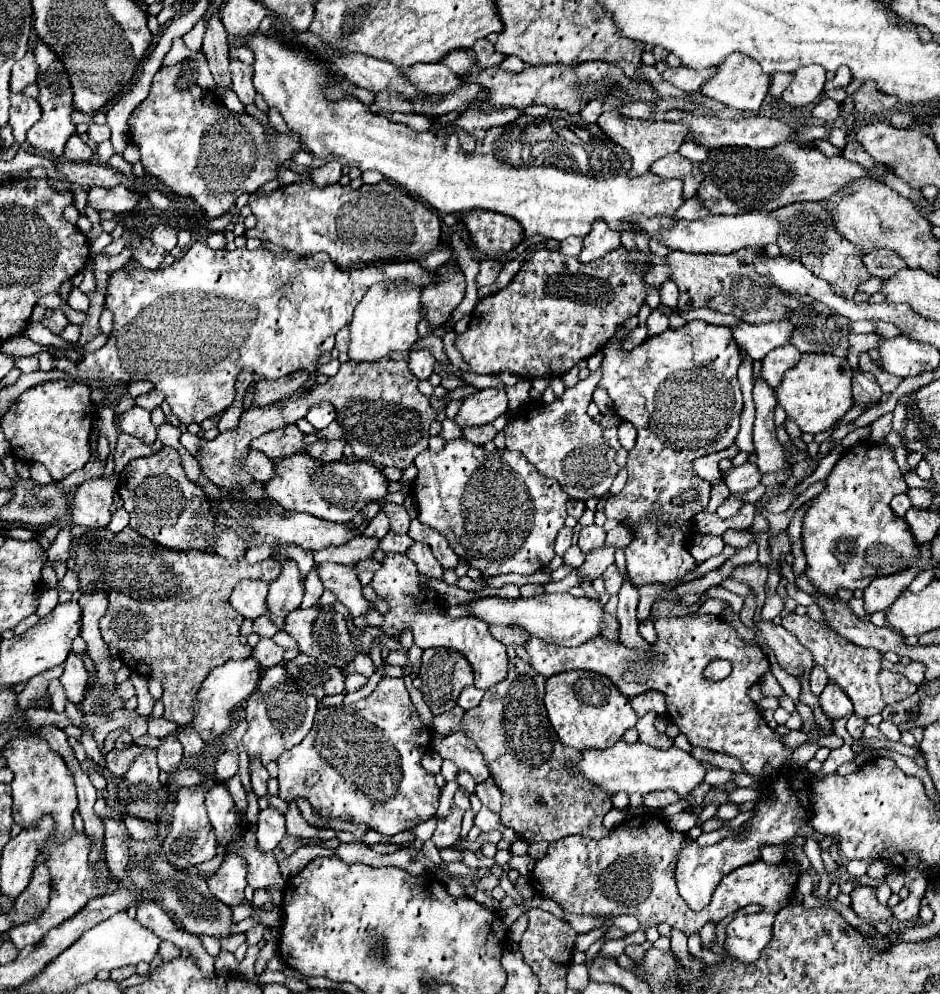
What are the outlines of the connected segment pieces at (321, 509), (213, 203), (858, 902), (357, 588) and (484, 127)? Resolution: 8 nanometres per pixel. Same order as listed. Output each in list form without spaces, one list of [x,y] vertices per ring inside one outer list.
[[[297,453],[293,457],[275,461],[275,477],[269,483],[265,483],[265,489],[269,497],[273,497],[289,511],[303,511],[327,521],[347,523],[367,503],[371,501],[383,503],[387,495],[387,485],[389,481],[383,475],[383,471],[367,461],[357,461],[357,463],[317,461],[315,463],[307,453]]]
[[[183,63],[173,67],[163,65],[155,73],[147,99],[131,113],[127,121],[129,141],[139,147],[141,163],[147,173],[159,177],[177,195],[193,197],[209,217],[221,217],[235,205],[239,195],[253,193],[265,183],[277,179],[279,165],[285,159],[291,159],[297,151],[303,151],[301,137],[297,133],[267,131],[255,117],[229,111],[213,91],[201,89],[199,85],[191,85],[187,91],[177,89],[177,77],[181,75]]]
[[[861,887],[851,893],[851,909],[857,913],[859,919],[863,919],[867,925],[875,927],[875,923],[883,923],[893,917],[891,909],[887,905],[881,905],[875,897],[875,887]]]
[[[319,563],[319,577],[323,587],[337,595],[353,617],[359,617],[371,609],[375,609],[361,593],[361,581],[355,573],[355,565],[337,565],[337,563]]]
[[[507,107],[507,109],[499,109],[499,111],[467,109],[451,125],[467,131],[475,141],[481,141],[491,127],[503,127],[503,125],[515,121],[519,115],[521,115],[521,111],[515,107]]]

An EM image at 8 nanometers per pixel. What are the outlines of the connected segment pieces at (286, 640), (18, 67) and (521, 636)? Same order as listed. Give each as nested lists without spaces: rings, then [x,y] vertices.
[[[277,631],[277,633],[273,635],[273,641],[275,641],[277,645],[281,645],[283,649],[297,649],[297,641],[295,641],[289,633],[285,633],[285,631]]]
[[[29,51],[21,61],[17,61],[13,65],[13,71],[11,71],[11,91],[13,93],[23,93],[23,89],[27,85],[33,85],[37,81],[37,73],[39,73],[39,67],[35,63],[33,53]]]
[[[493,625],[491,627],[491,633],[497,641],[501,641],[503,645],[519,645],[519,647],[525,647],[527,643],[527,633],[521,631],[519,627],[499,627],[499,625]]]

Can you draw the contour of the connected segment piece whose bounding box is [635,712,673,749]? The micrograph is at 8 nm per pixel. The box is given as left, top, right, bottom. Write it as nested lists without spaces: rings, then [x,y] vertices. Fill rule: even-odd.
[[[649,712],[643,717],[639,718],[635,728],[639,731],[639,741],[643,743],[649,743],[653,747],[673,747],[673,741],[665,735],[665,733],[659,733],[655,729],[654,722],[657,717],[656,713]]]

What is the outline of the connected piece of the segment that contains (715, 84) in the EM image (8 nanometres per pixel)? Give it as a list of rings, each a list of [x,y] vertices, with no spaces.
[[[733,53],[717,65],[717,73],[707,83],[703,83],[699,91],[711,99],[725,103],[727,107],[757,111],[769,91],[769,81],[771,81],[771,75],[761,71],[761,65],[755,59],[747,59],[745,55]]]

